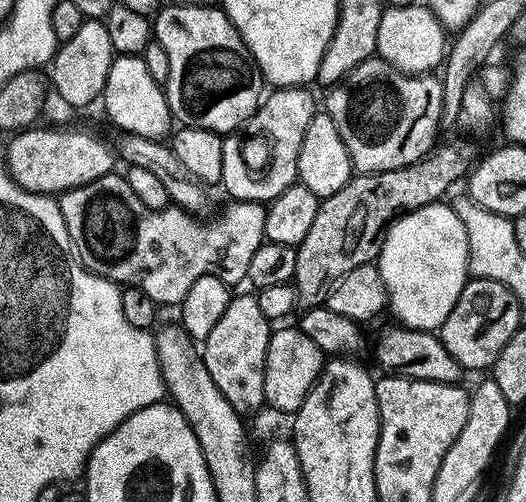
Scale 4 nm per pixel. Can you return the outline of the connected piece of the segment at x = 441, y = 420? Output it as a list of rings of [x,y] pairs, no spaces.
[[[382,375],[375,380],[376,399],[378,400],[378,450],[374,456],[374,469],[382,469],[382,465],[398,465],[402,461],[402,469],[406,473],[414,473],[414,477],[426,477],[426,469],[440,467],[441,461],[452,447],[452,443],[460,435],[466,422],[470,398],[461,384],[445,385],[435,381],[413,381],[411,377]]]

